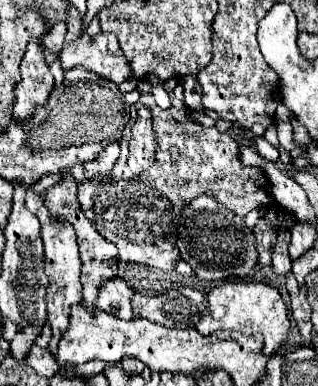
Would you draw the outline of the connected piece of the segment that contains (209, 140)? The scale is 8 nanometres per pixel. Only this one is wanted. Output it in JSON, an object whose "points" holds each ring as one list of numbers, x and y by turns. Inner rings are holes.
{"points":[[182,104,162,110,152,108,154,130,158,136,156,164,142,174,126,170,128,142,120,140,122,152,108,176,86,178,78,184,78,202,96,230,118,248,118,262,134,262,164,272,172,272,180,260,176,240,180,238,180,220,184,206,200,194,210,194,216,202,236,216,246,216,254,208,278,206,272,196,272,184,258,166,242,166,238,160,238,142,230,134,198,124]]}

